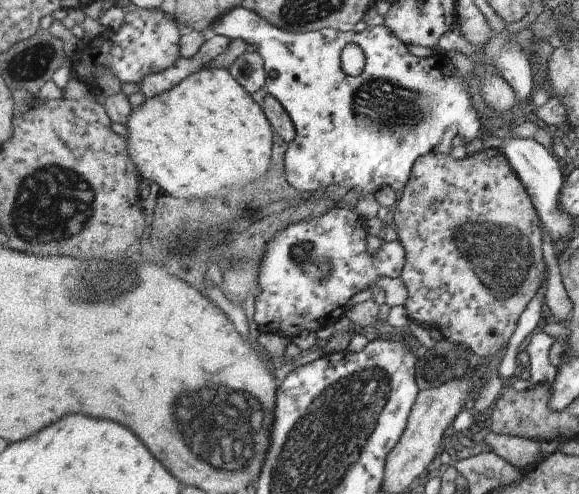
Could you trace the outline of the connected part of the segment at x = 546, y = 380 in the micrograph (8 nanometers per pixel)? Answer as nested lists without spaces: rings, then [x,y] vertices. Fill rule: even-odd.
[[[533,333],[525,352],[528,356],[529,381],[534,385],[545,385],[550,387],[554,381],[556,367],[549,364],[547,356],[549,356],[549,346],[553,343],[545,333]]]

